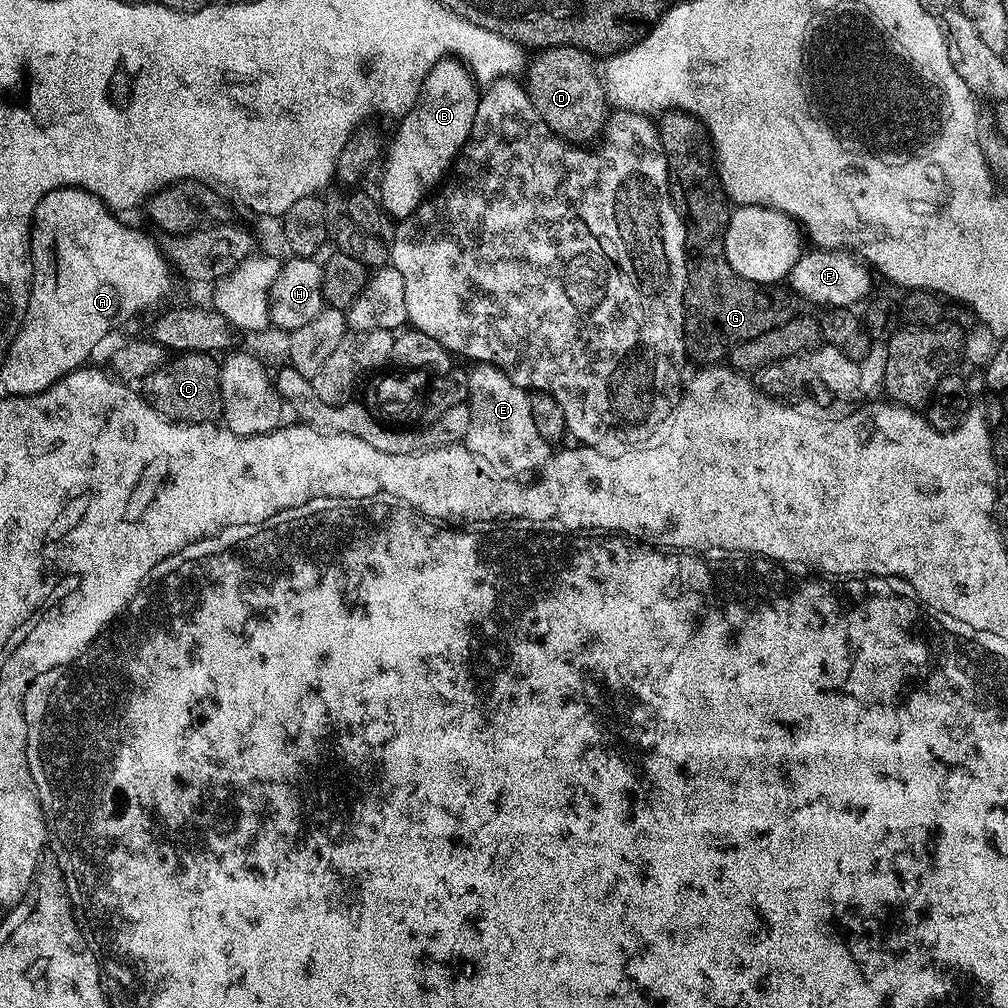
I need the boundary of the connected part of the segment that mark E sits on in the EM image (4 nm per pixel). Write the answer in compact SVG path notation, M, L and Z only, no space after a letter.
M479 363L473 368L476 369L468 372L467 403L472 405L472 422L466 441L467 451L477 461L485 460L493 468L491 471L500 478L524 476L527 472L539 473L547 469L549 460L553 459L554 448L534 427L529 393L493 364Z

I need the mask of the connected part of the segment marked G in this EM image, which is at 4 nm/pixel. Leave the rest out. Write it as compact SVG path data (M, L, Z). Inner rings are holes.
M677 112L669 113L661 120L658 131L668 163L668 185L684 223L684 250L688 265L688 281L684 287L684 350L691 359L692 356L696 359L697 365L719 364L734 346L750 342L750 338L758 338L758 334L766 330L774 330L778 318L785 315L784 300L780 296L772 297L767 287L734 274L734 270L730 270L730 262L726 262L724 228L728 225L730 204L714 171L700 122L687 113Z

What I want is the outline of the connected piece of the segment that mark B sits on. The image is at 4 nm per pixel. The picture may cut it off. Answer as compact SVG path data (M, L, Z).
M445 58L433 68L424 80L419 100L399 121L396 138L386 150L388 162L384 166L378 199L389 216L408 216L449 175L474 126L480 95L472 73L458 60Z

